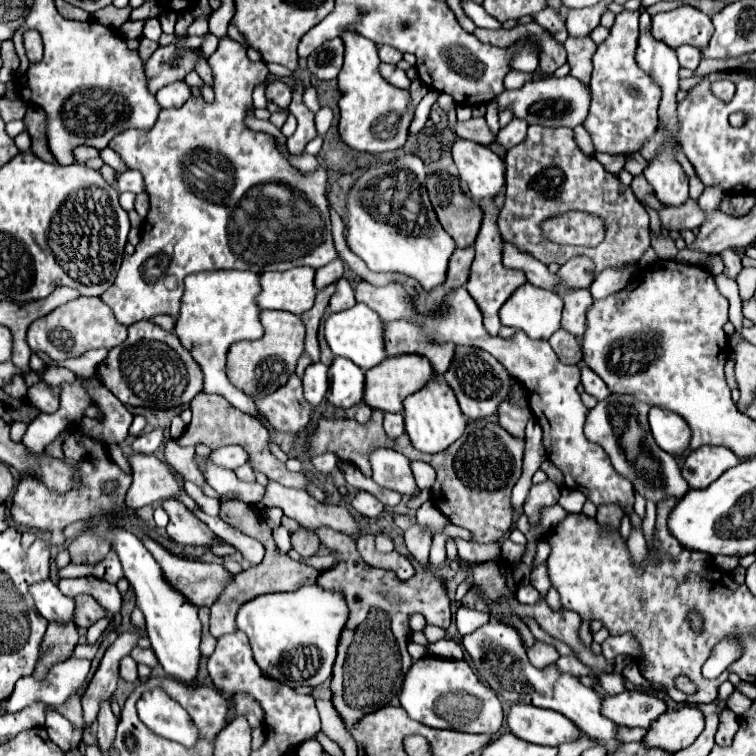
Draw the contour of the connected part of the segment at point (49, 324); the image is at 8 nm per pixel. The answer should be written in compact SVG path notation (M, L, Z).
M78 296L72 302L66 302L64 306L56 308L48 316L34 320L34 324L28 328L28 346L38 348L40 352L48 354L54 360L66 360L84 354L92 348L114 348L122 344L128 336L128 328L122 326L108 304L104 304L100 298L86 298Z

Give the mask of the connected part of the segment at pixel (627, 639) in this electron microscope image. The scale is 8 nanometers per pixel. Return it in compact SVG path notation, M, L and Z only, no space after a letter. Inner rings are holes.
M620 634L620 636L610 636L602 644L602 654L606 658L614 658L618 654L630 654L632 658L642 658L642 650L638 648L638 642L632 634Z

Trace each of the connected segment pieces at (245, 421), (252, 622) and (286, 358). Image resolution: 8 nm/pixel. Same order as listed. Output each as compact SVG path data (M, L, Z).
M197 394L192 402L190 402L190 410L192 412L192 422L186 426L184 434L178 438L180 446L196 446L196 444L206 444L208 448L216 450L220 446L230 446L230 444L238 444L248 452L248 464L252 466L252 470L262 472L266 478L282 484L282 486L294 486L294 488L304 488L308 484L308 478L298 472L288 472L286 466L270 452L268 442L270 442L270 432L268 428L258 420L252 418L244 412L240 412L238 408L232 406L223 396L219 394Z
M318 584L302 586L294 592L282 594L264 594L250 602L246 602L238 616L238 630L246 632L254 650L254 660L262 668L262 672L274 680L284 680L288 686L318 686L332 674L332 666L336 660L336 648L340 642L340 632L348 620L348 606L344 594L338 590L326 590Z
M262 310L260 322L264 326L264 336L260 340L232 344L226 356L228 380L232 380L232 384L238 390L252 396L254 400L258 400L260 394L266 396L276 392L280 386L288 382L288 376L294 372L296 362L304 352L304 334L306 334L306 328L300 316L290 312Z

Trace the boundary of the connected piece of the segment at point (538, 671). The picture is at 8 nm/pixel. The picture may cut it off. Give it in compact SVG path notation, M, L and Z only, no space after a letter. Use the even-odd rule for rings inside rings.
M490 620L488 624L480 626L472 634L466 634L462 638L462 644L464 644L466 652L470 654L472 664L476 668L476 672L480 674L480 678L484 678L488 682L488 686L498 696L502 696L506 702L510 702L510 704L532 704L532 706L538 706L538 708L562 712L566 718L576 722L578 728L586 736L594 738L608 752L612 752L614 748L620 746L620 742L616 740L616 728L618 726L612 724L612 720L600 716L600 696L596 694L596 690L586 688L572 674L562 674L556 668L556 664L548 664L544 668L532 666L528 656L526 656L526 646L520 638L520 632L514 626L500 622L500 620Z

